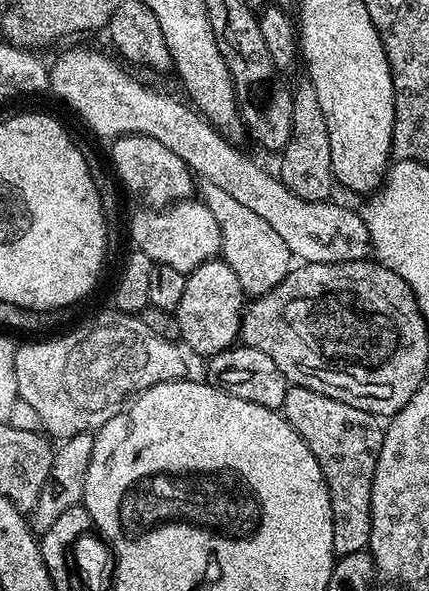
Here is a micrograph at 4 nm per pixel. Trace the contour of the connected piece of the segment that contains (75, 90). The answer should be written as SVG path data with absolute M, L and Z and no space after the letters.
M71 50L63 54L55 63L51 62L50 89L63 102L68 102L79 113L79 118L99 138L114 140L125 134L144 134L153 140L161 140L165 148L172 150L176 156L181 156L185 164L200 179L212 182L224 192L229 192L234 200L245 204L246 208L255 212L265 220L277 235L285 240L289 252L300 263L308 262L361 262L372 253L371 237L367 225L363 223L362 213L350 210L347 206L338 206L334 200L307 202L299 198L293 191L287 189L279 176L270 174L263 166L258 166L251 158L246 158L239 150L230 146L228 139L216 130L206 118L190 105L185 106L175 98L138 82L130 69L124 68L110 53L98 54L95 50Z

